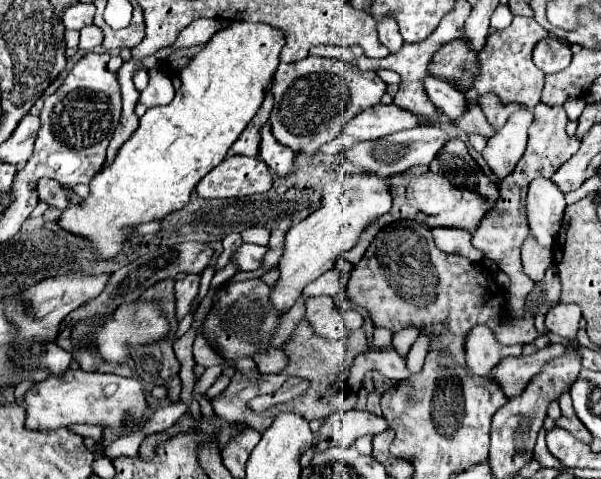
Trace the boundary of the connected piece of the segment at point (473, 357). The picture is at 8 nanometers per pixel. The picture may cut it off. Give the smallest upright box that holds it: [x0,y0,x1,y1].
[463,325,521,375]

